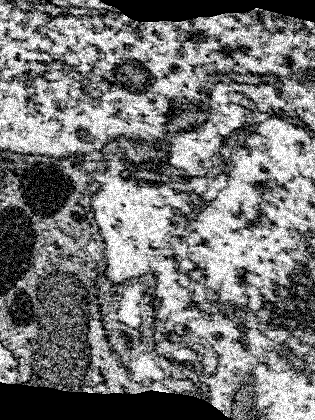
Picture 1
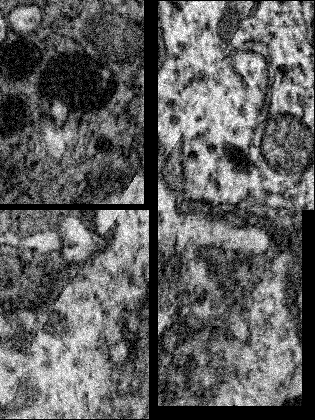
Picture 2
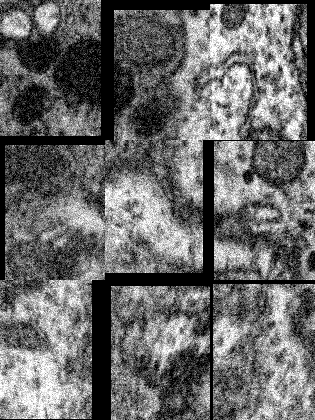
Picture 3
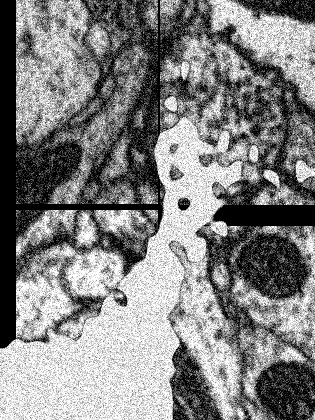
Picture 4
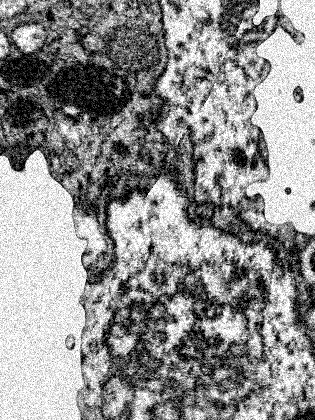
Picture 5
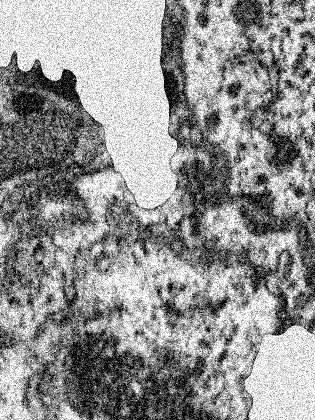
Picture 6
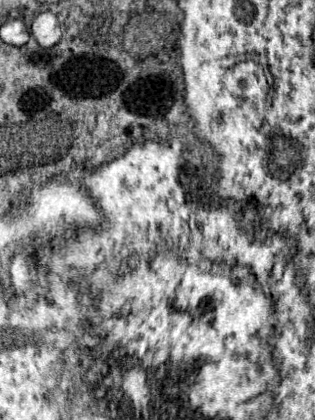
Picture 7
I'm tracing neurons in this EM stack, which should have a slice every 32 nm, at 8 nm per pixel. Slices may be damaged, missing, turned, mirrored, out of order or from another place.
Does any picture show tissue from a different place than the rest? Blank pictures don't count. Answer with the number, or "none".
4

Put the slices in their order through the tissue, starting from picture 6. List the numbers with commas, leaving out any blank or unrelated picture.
6, 1, 7, 3, 5, 2

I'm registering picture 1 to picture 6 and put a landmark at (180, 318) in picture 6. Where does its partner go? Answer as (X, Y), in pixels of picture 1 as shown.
(268, 215)

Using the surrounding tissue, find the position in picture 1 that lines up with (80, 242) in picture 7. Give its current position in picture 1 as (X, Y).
(168, 297)

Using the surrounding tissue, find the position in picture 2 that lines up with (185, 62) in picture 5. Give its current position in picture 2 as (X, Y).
(183, 62)

